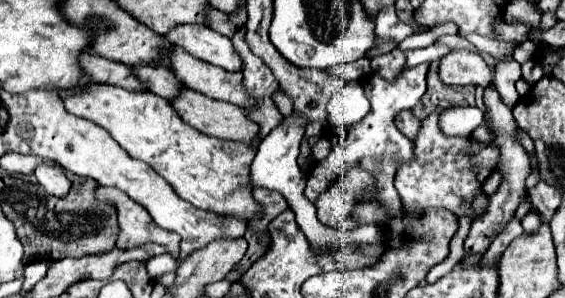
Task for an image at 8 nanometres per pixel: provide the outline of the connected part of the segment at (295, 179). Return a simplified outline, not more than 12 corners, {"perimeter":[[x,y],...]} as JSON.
{"perimeter":[[287,117],[259,143],[247,185],[279,191],[317,251],[359,243],[321,225],[297,167],[305,125]]}

